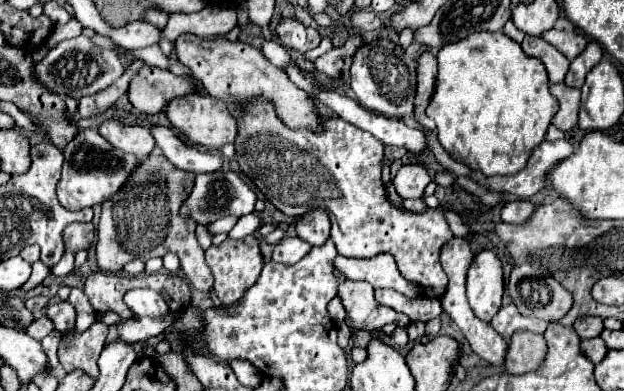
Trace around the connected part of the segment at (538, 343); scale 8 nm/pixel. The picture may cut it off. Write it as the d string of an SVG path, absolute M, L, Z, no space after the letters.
M517 331L509 343L509 353L505 357L505 369L513 375L523 375L537 371L547 355L547 343L543 335L531 331Z

